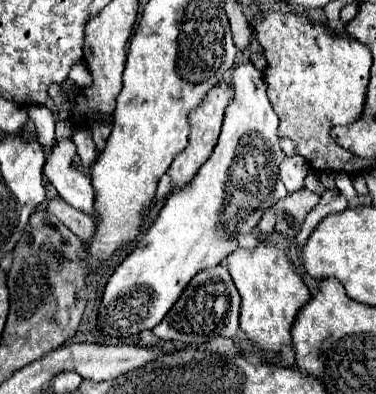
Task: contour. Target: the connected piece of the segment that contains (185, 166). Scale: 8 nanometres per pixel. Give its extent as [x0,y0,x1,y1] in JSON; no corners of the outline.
[170,80,234,188]

